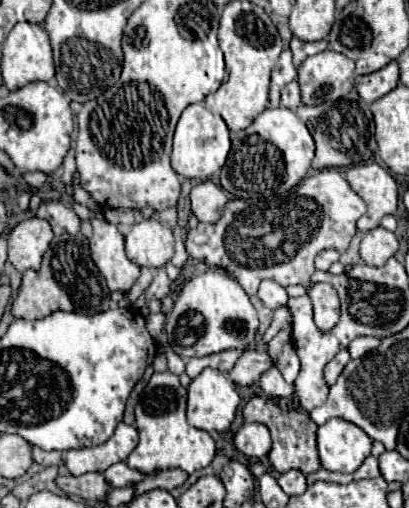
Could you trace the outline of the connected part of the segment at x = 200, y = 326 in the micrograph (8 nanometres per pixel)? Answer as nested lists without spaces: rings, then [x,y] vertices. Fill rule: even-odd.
[[[206,271],[184,283],[172,311],[166,317],[166,337],[180,357],[202,357],[226,349],[244,349],[254,341],[258,315],[240,283],[228,273]]]

